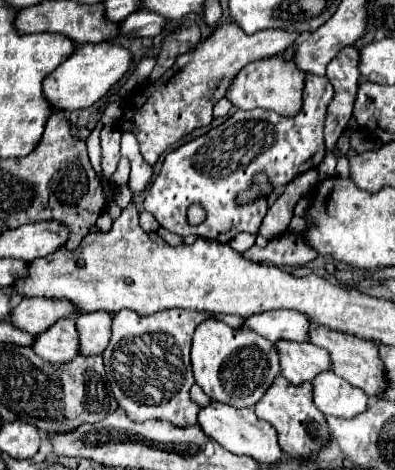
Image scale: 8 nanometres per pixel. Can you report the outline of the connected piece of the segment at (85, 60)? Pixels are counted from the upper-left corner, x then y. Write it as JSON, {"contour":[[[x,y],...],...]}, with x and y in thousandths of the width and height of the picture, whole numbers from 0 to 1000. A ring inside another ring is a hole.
{"contour":[[[304,91],[203,96],[177,126],[167,126],[137,155],[116,164],[111,198],[142,232],[162,236],[218,232],[243,215],[253,215],[324,155],[329,138],[334,138],[334,113]]]}

